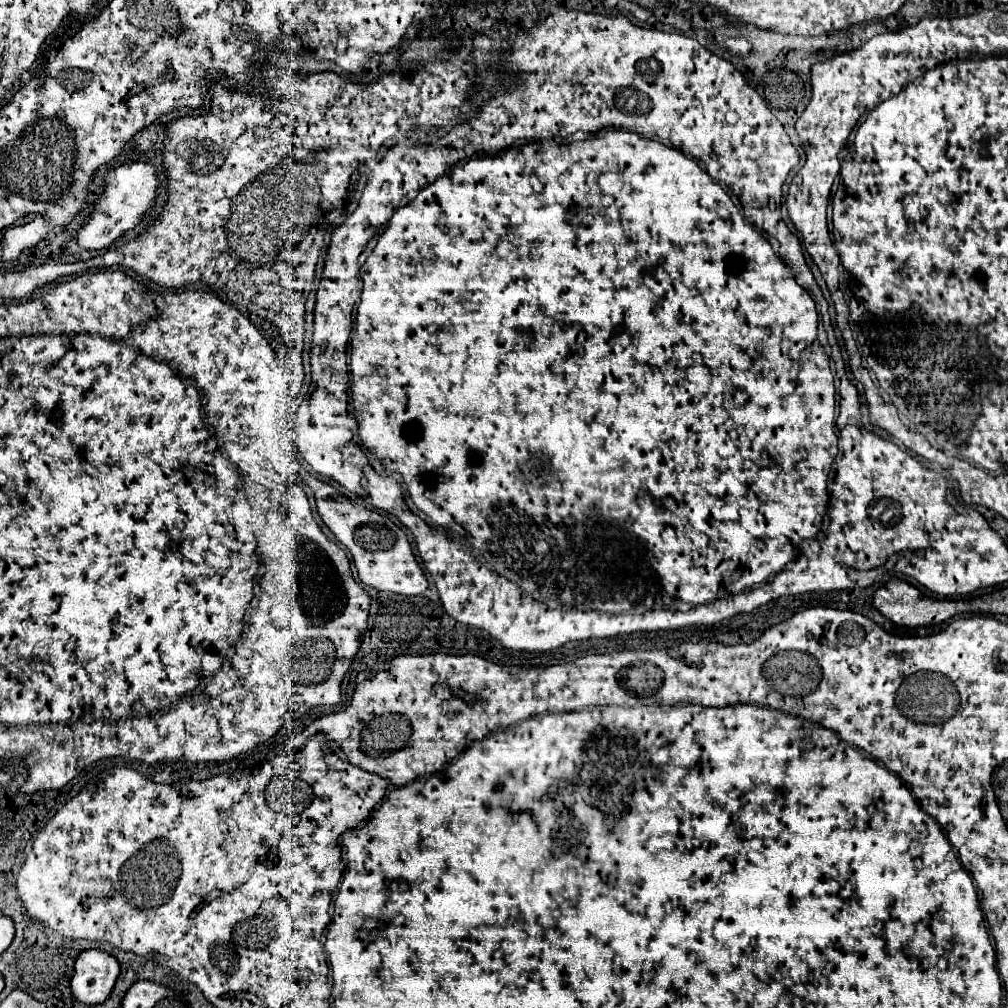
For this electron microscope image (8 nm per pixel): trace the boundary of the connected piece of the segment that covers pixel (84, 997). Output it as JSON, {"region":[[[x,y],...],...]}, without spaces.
{"region":[[[86,949],[78,955],[74,965],[70,981],[72,993],[82,1003],[98,1005],[108,999],[118,973],[120,965],[114,955],[100,949]]]}

